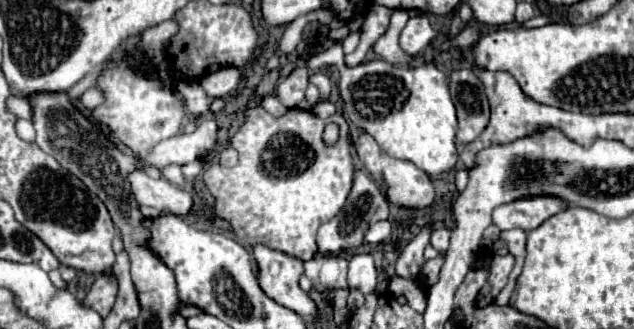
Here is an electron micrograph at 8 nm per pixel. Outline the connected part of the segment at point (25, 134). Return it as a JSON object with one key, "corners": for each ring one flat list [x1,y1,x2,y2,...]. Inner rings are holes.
{"corners":[[18,118,16,120,16,132,22,140,26,142,34,142,34,126,30,120,24,120,24,118]]}

